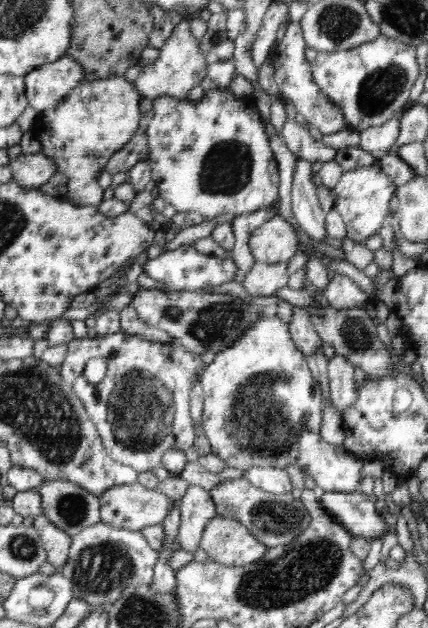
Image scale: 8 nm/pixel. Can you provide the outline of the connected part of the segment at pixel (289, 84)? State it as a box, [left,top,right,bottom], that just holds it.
[274,22,347,135]

